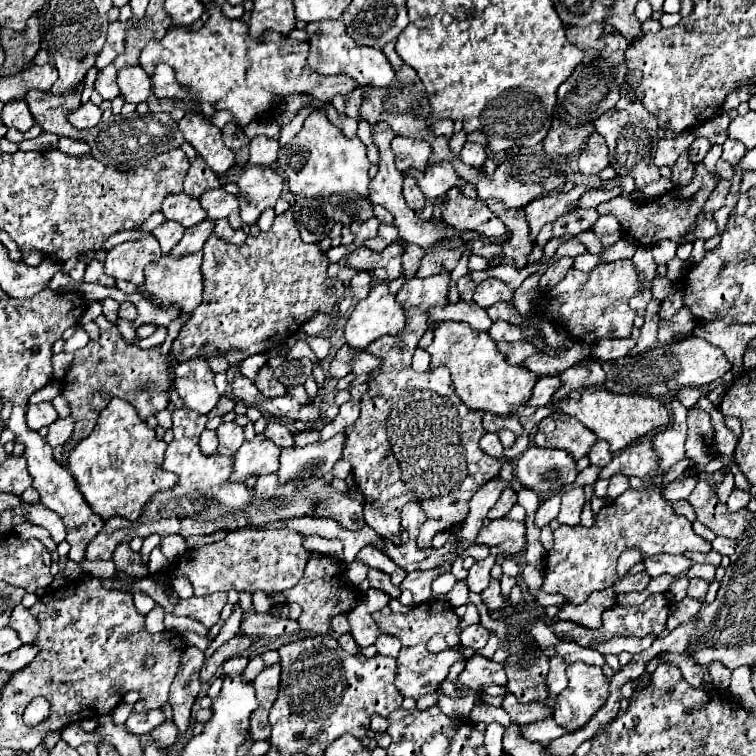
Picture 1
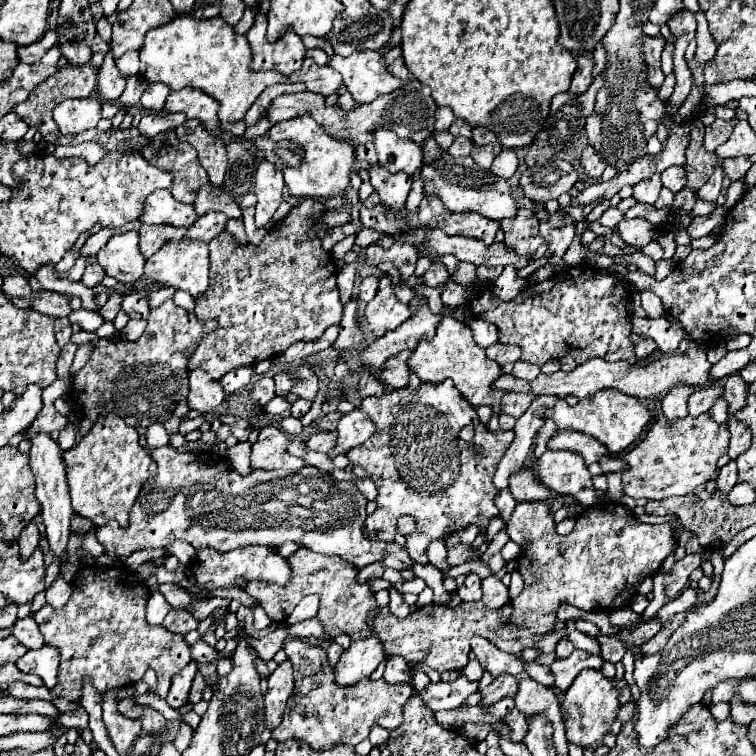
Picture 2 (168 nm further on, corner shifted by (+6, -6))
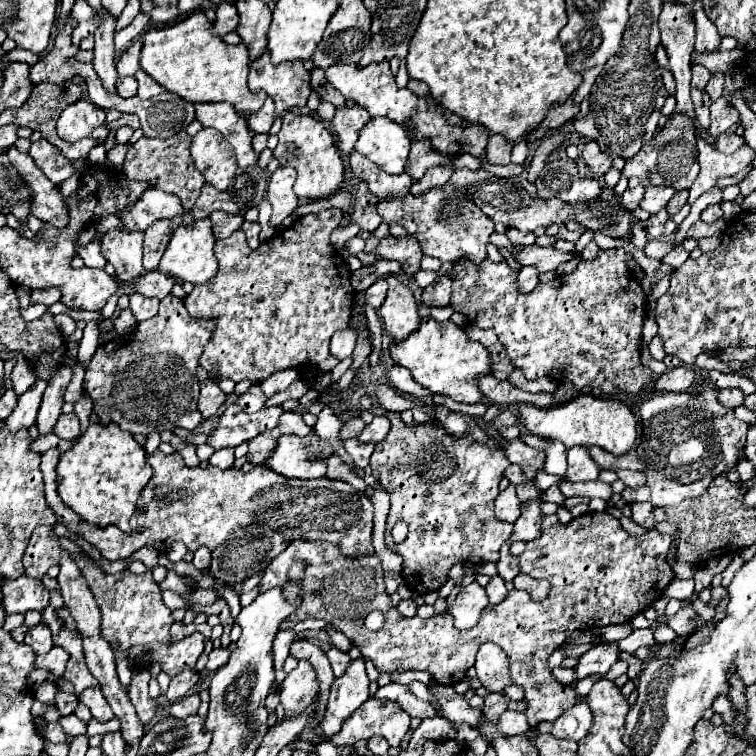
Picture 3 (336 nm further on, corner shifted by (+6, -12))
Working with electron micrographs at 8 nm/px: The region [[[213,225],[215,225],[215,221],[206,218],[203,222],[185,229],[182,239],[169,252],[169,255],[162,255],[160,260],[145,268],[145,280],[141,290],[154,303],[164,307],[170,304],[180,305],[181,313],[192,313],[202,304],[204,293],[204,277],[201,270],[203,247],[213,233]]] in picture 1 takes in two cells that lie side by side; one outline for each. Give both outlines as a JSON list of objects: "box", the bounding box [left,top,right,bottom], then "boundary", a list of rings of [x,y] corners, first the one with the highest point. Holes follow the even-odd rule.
[{"box":[169,218,215,257],"boundary":[[[206,218],[203,222],[199,222],[199,224],[185,229],[182,239],[180,239],[177,246],[169,252],[169,255],[180,257],[193,254],[193,252],[203,251],[206,240],[208,240],[213,233],[213,225],[215,225],[215,221]]]},{"box":[141,251,204,313],"boundary":[[[203,251],[180,257],[162,255],[160,260],[145,268],[145,280],[141,290],[156,304],[164,307],[170,304],[180,305],[181,313],[192,313],[195,308],[202,304],[204,293],[202,264]]]}]

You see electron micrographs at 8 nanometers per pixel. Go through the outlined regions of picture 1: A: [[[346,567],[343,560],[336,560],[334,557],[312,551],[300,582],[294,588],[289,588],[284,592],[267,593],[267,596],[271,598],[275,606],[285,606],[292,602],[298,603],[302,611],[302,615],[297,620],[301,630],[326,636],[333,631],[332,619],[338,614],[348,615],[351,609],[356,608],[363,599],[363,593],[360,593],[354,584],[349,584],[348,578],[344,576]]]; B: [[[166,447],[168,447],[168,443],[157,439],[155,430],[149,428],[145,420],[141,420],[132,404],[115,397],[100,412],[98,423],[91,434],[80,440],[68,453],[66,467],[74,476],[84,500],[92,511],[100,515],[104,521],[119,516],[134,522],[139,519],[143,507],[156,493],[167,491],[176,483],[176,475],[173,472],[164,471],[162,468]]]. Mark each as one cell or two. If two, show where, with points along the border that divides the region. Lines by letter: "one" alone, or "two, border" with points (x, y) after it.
A: one
B: one

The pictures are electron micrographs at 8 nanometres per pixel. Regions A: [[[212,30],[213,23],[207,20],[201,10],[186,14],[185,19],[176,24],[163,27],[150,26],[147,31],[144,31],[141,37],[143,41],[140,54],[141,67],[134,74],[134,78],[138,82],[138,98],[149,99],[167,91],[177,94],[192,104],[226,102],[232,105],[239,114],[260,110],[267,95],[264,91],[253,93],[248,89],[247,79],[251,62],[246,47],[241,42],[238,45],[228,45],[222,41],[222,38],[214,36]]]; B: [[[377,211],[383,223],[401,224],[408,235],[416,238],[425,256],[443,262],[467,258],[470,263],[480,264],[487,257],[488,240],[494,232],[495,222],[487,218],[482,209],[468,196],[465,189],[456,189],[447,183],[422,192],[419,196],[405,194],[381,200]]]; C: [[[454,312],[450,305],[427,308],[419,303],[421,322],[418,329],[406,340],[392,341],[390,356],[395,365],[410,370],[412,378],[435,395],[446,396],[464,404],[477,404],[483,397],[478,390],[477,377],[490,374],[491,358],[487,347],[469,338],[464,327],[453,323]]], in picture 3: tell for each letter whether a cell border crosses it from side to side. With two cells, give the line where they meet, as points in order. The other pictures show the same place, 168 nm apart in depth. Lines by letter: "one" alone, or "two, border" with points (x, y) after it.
A: two, border (141, 67), (143, 71), (166, 90)
B: one
C: two, border (421, 319), (431, 316), (439, 322), (451, 320)

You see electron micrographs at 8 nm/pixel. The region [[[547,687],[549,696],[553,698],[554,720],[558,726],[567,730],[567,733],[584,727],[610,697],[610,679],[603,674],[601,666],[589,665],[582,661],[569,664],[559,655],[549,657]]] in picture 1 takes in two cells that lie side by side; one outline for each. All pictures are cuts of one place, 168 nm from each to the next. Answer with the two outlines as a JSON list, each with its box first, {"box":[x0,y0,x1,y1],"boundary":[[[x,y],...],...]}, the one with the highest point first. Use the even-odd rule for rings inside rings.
[{"box":[547,656,569,699],"boundary":[[[562,656],[549,657],[547,687],[549,689],[549,696],[553,699],[568,687],[567,666],[569,666],[569,663],[566,663]]]},{"box":[553,661,610,733],"boundary":[[[582,661],[567,666],[568,687],[553,699],[553,717],[567,733],[572,733],[585,726],[588,721],[604,706],[610,697],[610,679],[603,674],[601,666],[586,664]]]}]

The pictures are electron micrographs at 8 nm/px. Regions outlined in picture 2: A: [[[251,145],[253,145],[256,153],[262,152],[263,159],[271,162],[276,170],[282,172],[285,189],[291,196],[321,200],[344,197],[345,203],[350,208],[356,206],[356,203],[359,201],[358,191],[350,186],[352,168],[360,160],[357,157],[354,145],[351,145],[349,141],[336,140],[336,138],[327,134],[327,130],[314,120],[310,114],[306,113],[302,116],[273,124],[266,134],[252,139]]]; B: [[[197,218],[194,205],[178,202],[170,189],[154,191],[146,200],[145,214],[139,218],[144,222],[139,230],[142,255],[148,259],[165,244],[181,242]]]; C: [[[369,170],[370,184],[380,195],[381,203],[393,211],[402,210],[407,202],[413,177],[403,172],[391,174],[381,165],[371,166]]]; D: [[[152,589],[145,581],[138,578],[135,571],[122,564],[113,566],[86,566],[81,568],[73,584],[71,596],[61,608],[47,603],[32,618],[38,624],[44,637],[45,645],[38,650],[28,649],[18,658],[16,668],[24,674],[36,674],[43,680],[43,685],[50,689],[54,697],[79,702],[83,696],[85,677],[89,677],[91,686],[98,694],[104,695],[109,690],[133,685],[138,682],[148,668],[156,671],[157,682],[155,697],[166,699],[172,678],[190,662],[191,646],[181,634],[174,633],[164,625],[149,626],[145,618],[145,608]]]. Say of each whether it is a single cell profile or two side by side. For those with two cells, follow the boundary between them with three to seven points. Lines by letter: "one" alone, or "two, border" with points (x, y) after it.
A: one
B: two, border (144, 223), (167, 224), (176, 227), (183, 226), (186, 229)
C: one
D: two, border (45, 645), (51, 645), (58, 651), (56, 681), (51, 689)

